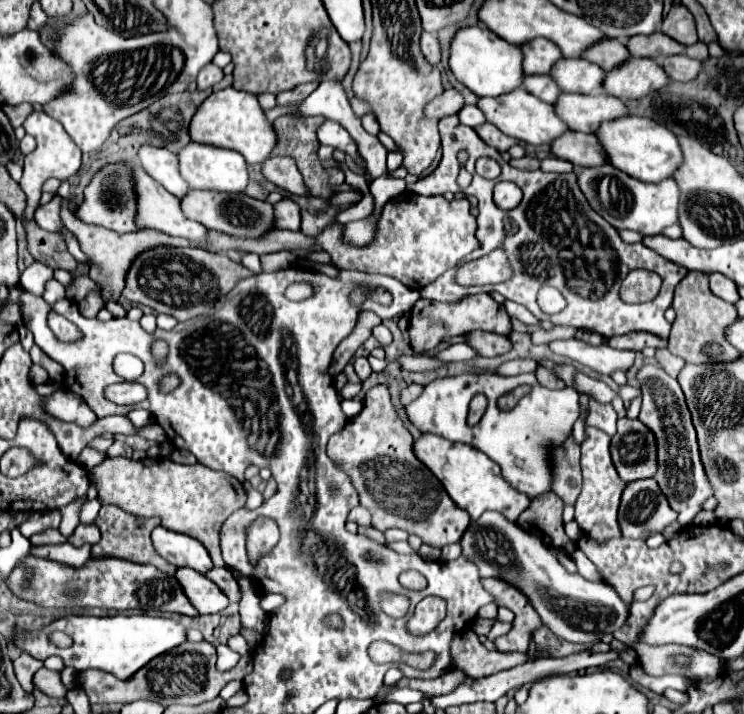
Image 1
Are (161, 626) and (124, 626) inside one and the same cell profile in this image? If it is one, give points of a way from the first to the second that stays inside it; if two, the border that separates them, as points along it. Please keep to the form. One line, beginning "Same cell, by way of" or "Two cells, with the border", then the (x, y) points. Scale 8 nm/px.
Same cell, by way of (142, 634)

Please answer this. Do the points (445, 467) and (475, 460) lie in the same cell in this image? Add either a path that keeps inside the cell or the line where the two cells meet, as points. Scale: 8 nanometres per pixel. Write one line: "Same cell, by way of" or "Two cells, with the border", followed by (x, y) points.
Same cell, by way of (460, 467)

